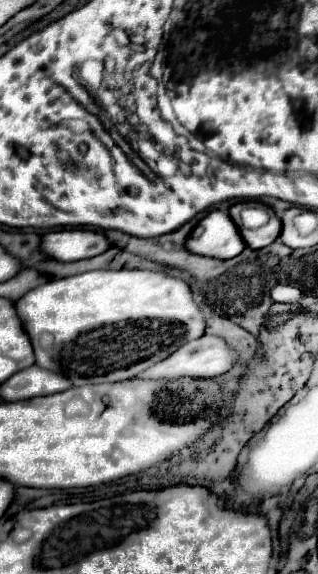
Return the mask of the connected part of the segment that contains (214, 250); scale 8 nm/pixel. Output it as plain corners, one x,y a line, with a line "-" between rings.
211,211
191,231
191,235
185,241
185,247
189,253
195,255
231,259
245,249
245,243
241,235
237,235
233,221
227,217
227,211

